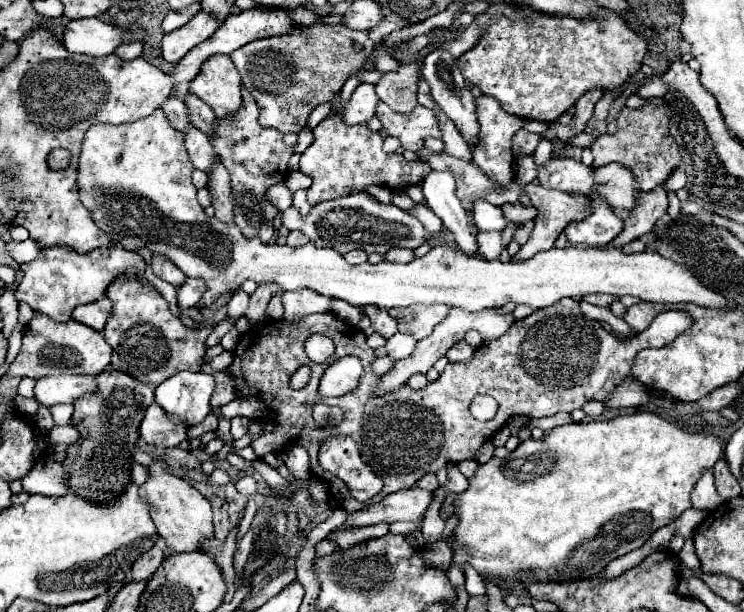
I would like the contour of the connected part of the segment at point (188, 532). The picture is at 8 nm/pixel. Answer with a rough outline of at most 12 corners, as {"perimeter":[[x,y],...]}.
{"perimeter":[[161,457],[139,495],[173,553],[213,537],[209,501]]}

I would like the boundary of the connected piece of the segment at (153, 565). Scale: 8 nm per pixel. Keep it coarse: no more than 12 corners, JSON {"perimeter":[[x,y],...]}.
{"perimeter":[[151,547],[131,569],[133,581],[149,579],[163,563],[163,549]]}

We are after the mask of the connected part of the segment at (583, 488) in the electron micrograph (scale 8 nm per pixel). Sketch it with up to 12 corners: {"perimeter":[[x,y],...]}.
{"perimeter":[[649,411],[479,465],[455,557],[587,579],[691,507],[723,439]]}

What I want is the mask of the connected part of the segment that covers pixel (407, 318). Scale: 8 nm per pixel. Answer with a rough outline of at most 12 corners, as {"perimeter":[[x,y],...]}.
{"perimeter":[[447,305],[389,309],[399,331],[419,341],[447,317]]}

